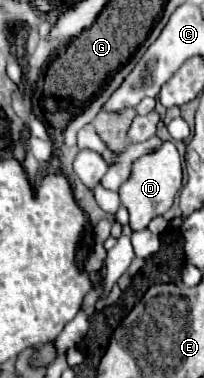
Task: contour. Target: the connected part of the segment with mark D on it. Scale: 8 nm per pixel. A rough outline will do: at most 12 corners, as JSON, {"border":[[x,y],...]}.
{"border":[[172,142],[140,156],[118,190],[132,230],[172,206],[182,184]]}

